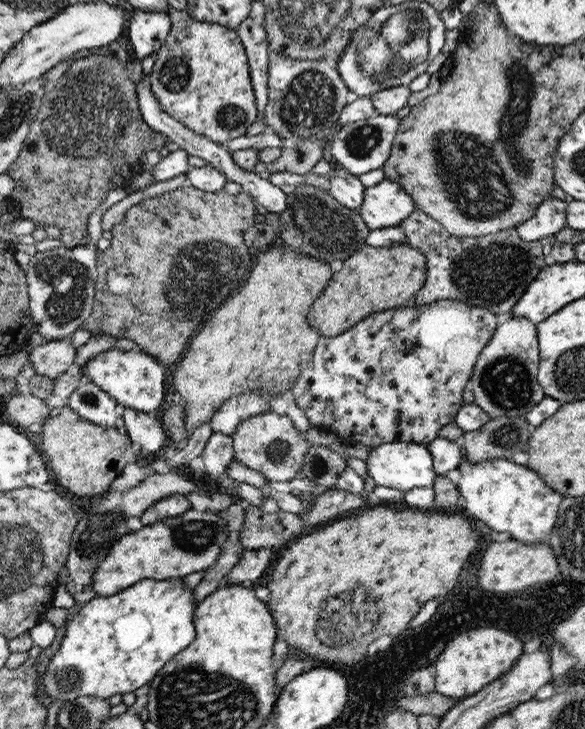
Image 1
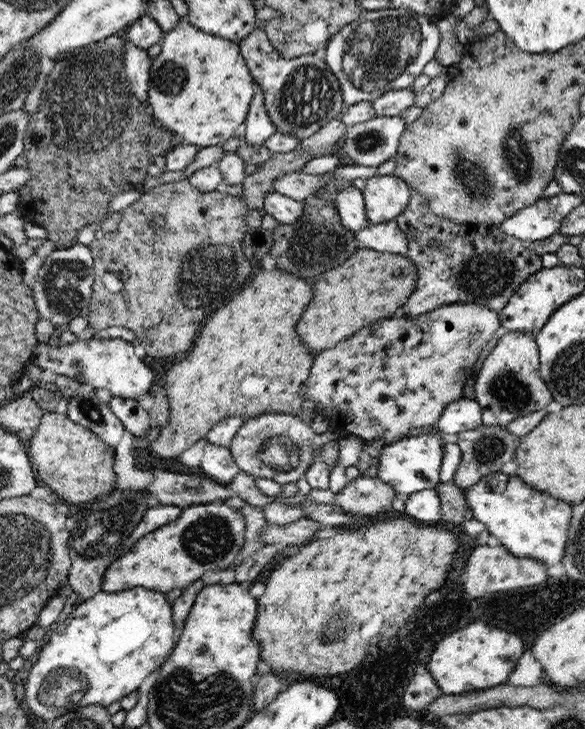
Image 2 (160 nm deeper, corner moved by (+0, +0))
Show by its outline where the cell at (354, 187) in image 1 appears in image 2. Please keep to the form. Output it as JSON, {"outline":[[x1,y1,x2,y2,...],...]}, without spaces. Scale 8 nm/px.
{"outline":[[348,183,340,189,332,204,338,211,341,225,346,230,356,233,369,225,363,201,363,192,354,187,352,183]]}

